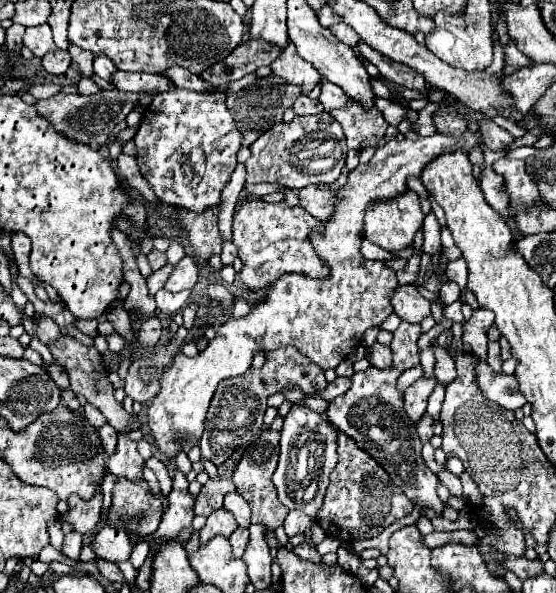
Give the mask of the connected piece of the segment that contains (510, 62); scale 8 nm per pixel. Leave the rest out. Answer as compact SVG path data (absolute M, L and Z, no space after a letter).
M510 41L510 45L506 47L506 53L504 53L504 57L506 57L506 75L508 73L512 73L512 71L516 71L516 69L522 69L522 67L528 67L528 65L532 65L530 63L530 59L526 57L526 55L522 55L518 49L516 49L516 45Z

